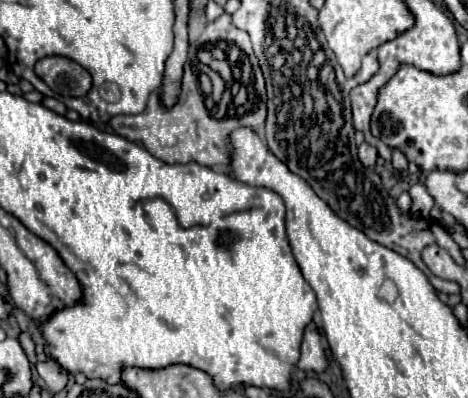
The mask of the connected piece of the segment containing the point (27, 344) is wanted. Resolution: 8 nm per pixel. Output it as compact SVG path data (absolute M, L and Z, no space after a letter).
M20 333L20 335L18 335L18 341L20 341L26 357L34 363L34 361L36 361L36 355L34 355L34 341L32 341L32 337L30 337L28 333Z

